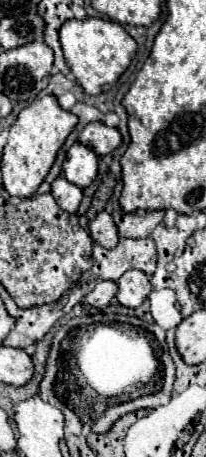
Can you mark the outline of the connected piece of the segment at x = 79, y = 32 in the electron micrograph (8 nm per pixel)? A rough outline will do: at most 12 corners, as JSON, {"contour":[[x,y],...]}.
{"contour":[[87,17],[59,29],[87,95],[109,91],[137,53],[119,23]]}

